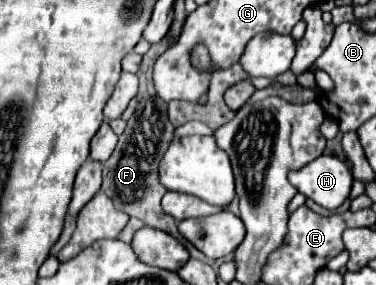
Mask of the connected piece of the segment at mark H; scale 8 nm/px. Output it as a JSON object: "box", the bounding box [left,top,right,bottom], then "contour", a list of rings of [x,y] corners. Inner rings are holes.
{"box":[291,156,353,210],"contour":[[[319,156],[301,172],[291,172],[291,184],[319,206],[335,210],[349,198],[353,176],[343,160]]]}

